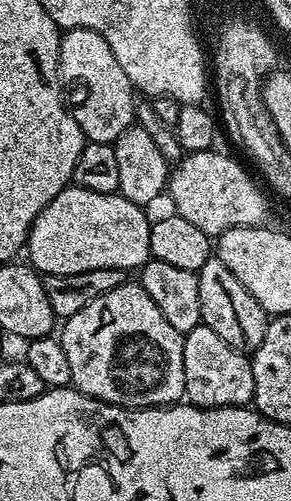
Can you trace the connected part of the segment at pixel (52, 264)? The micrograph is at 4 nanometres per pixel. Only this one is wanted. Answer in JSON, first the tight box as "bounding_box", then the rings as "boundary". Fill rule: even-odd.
{"bounding_box":[26,186,151,276],"boundary":[[[69,186],[34,218],[26,245],[26,260],[44,276],[82,274],[86,270],[139,270],[151,257],[150,216],[141,205],[119,194],[94,194]],[[28,252],[28,256],[27,256]]]}

